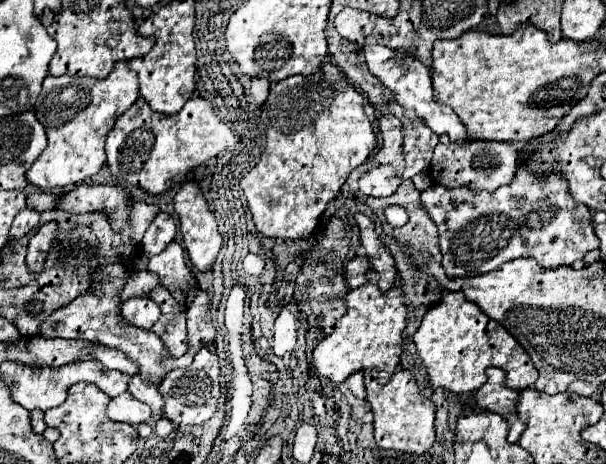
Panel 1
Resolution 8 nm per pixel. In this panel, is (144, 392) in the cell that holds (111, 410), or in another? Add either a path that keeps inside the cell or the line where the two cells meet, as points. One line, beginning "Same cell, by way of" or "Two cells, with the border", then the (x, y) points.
Two cells, with the border (128, 391), (130, 391), (138, 400), (140, 400), (140, 402), (148, 404), (148, 406), (151, 408), (151, 413), (153, 415)

